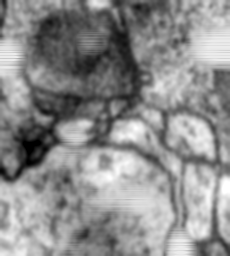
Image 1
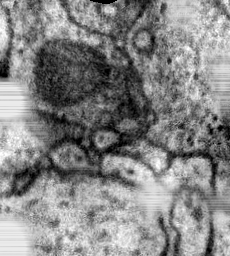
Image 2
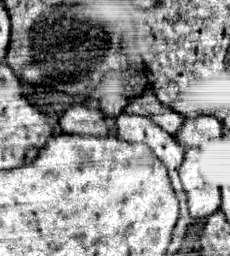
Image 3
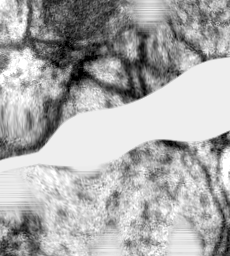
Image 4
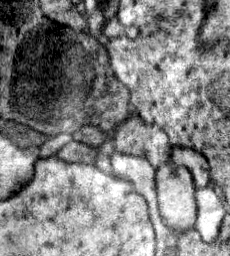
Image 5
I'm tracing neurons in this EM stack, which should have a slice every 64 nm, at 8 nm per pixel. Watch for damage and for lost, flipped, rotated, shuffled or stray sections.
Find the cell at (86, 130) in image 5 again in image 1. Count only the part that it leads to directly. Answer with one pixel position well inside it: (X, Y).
(116, 106)

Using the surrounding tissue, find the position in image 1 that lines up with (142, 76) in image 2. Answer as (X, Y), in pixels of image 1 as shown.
(134, 41)

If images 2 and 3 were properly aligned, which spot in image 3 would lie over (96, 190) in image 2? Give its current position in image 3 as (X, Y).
(109, 155)

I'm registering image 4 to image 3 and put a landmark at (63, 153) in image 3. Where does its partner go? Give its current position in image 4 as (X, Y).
(80, 98)

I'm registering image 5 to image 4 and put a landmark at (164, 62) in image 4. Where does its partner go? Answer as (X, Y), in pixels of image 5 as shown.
(127, 145)

